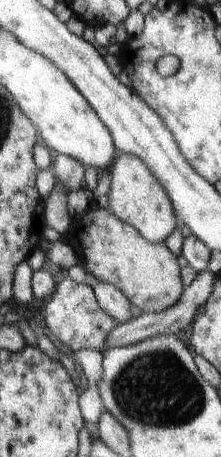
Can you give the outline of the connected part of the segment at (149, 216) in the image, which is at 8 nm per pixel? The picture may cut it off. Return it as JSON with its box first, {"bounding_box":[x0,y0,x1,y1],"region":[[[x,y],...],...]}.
{"bounding_box":[107,153,180,243],"region":[[[119,153],[109,173],[111,177],[111,189],[107,195],[109,211],[119,221],[132,225],[147,241],[164,243],[167,235],[171,235],[180,222],[161,183],[151,175],[151,171],[143,165],[139,157],[127,153]]]}

